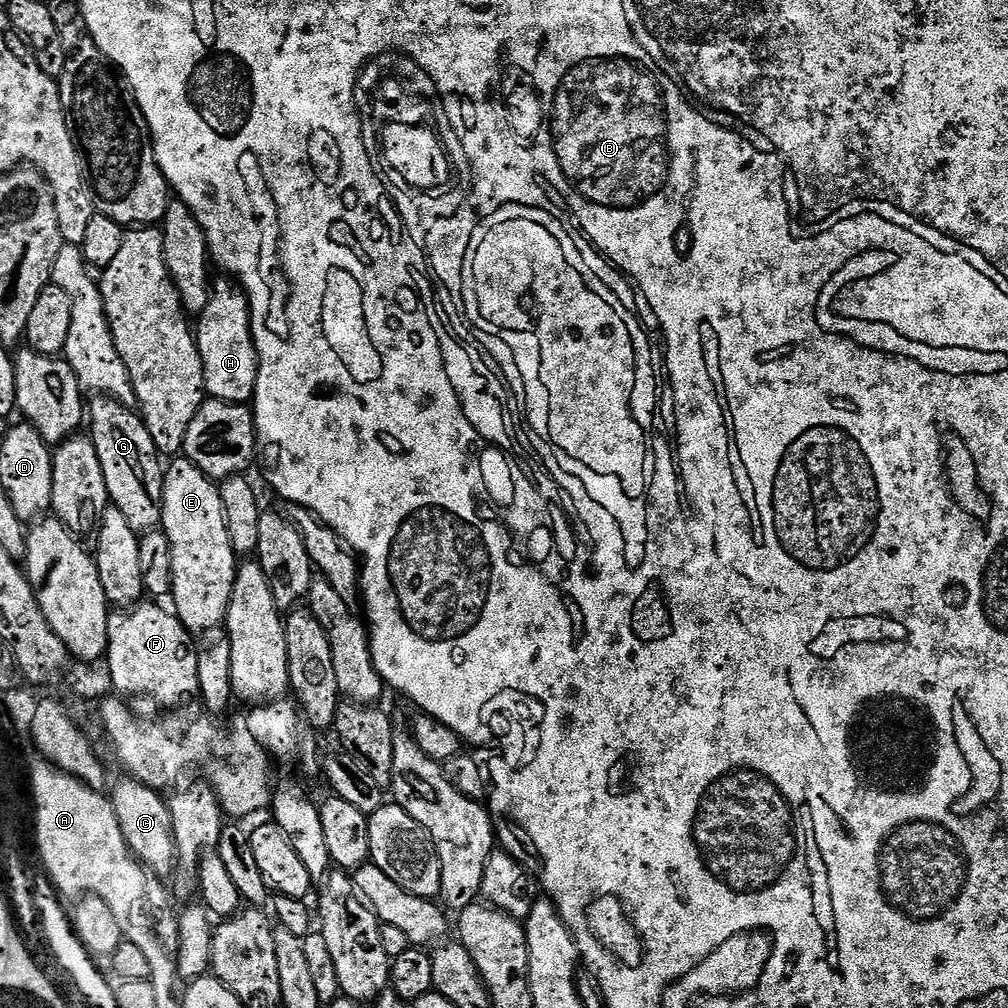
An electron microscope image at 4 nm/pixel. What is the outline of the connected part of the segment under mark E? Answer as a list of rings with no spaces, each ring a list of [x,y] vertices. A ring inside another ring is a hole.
[[[176,458],[167,465],[164,474],[164,519],[162,531],[168,536],[172,547],[174,578],[172,579],[171,603],[176,603],[174,614],[193,634],[211,634],[227,621],[230,594],[234,590],[234,578],[238,557],[226,530],[226,514],[222,506],[219,487],[194,462],[187,458]]]

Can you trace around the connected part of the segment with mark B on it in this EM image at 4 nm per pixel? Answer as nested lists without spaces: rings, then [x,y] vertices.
[[[590,60],[587,64],[579,64],[572,68],[560,84],[556,94],[560,104],[556,104],[556,136],[560,140],[560,160],[564,160],[564,168],[568,168],[568,176],[592,196],[592,200],[600,200],[600,204],[632,204],[632,200],[640,200],[640,196],[648,196],[648,192],[656,192],[656,184],[660,184],[660,176],[664,176],[664,148],[660,148],[660,132],[668,132],[668,120],[660,120],[660,104],[664,94],[660,90],[657,77],[641,65],[621,60]]]

